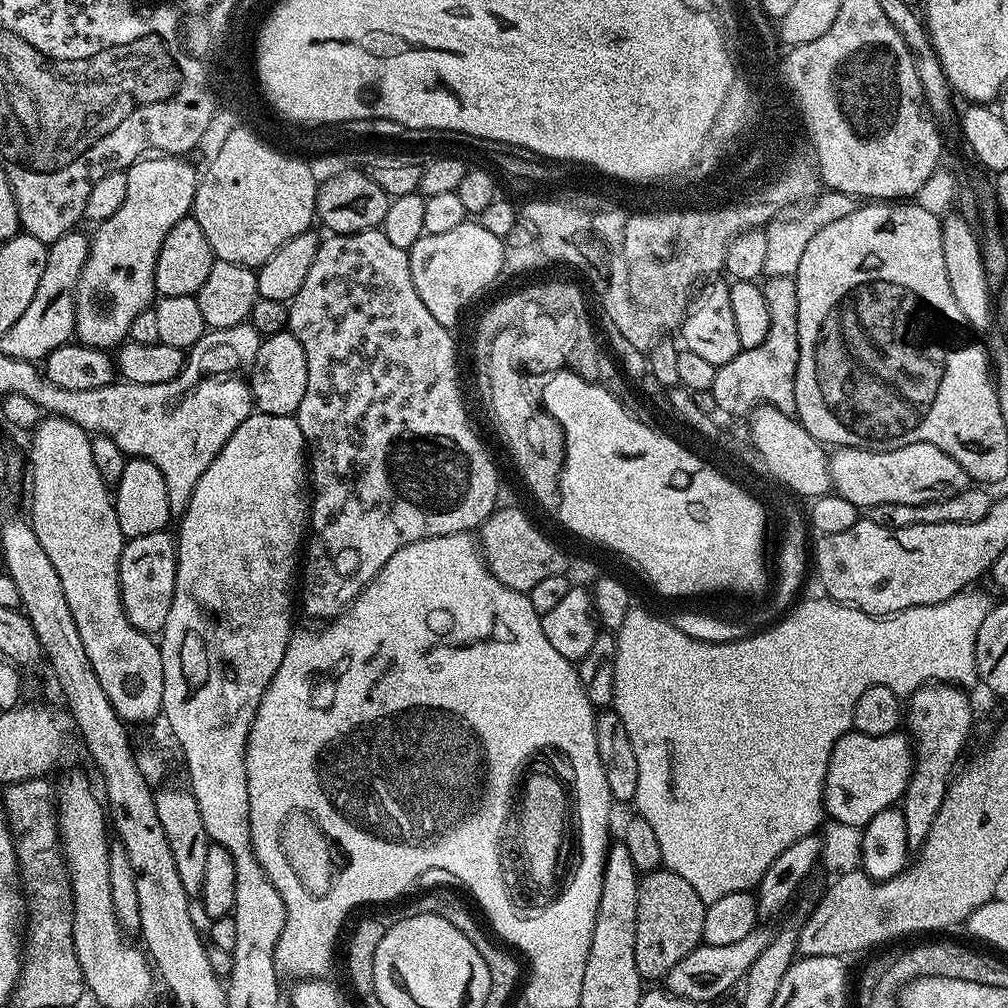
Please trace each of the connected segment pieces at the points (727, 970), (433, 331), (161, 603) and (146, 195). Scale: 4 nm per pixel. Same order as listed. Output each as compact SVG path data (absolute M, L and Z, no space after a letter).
M757 926L754 930L750 930L750 934L746 934L746 938L733 942L730 946L710 946L702 942L697 948L690 950L690 954L686 954L686 958L682 958L682 962L678 962L678 966L674 966L668 971L667 991L687 1000L693 1000L697 1006L704 1006L711 1000L716 1002L727 997L728 991L735 984L737 987L750 970L750 966L754 966L754 958L758 958L762 954L762 950L766 950L766 946L770 946L773 935L773 929L768 929L768 926Z
M384 231L325 235L302 282L302 290L294 294L287 309L287 331L292 332L298 342L302 342L302 350L306 354L306 394L302 394L302 402L295 417L304 435L306 460L310 465L310 531L306 536L306 555L302 560L304 589L300 596L298 592L298 604L304 607L310 619L331 622L359 598L360 591L374 579L378 570L382 570L382 566L386 566L386 562L390 562L390 558L394 558L394 554L398 554L398 550L402 550L402 546L410 546L435 536L471 533L479 529L498 507L496 495L500 492L500 480L475 430L468 425L468 412L464 409L460 384L456 381L456 344L452 341L453 333L442 327L438 318L430 314L430 310L426 310L422 298L418 298L418 290L414 290L414 278L410 278L407 251L393 246Z
M165 530L128 540L120 555L118 574L126 618L130 618L130 622L138 630L149 634L163 632L166 617L170 615L170 602L174 602L176 536L170 533L171 531Z
M152 154L127 168L124 197L121 198L120 205L97 226L96 233L91 233L86 266L82 266L82 274L78 278L74 336L79 343L91 348L115 349L128 340L130 322L134 322L134 318L138 318L138 314L146 311L157 299L158 250L172 227L182 217L191 213L192 203L196 197L198 168L196 172L195 166L187 164L186 161L187 159L178 156Z

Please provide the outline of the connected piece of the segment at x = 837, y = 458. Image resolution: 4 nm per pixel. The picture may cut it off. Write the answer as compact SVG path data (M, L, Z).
M914 442L898 450L871 452L865 448L836 448L828 457L828 469L835 495L867 510L879 504L918 506L938 502L970 487L966 470L938 446L930 442Z

